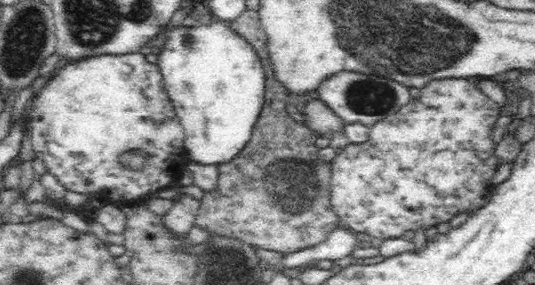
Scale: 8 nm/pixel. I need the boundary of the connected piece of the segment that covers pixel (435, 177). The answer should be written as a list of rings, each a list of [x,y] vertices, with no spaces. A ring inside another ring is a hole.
[[[442,79],[432,82],[432,86],[422,89],[422,96],[412,100],[410,104],[406,104],[396,116],[390,116],[382,122],[378,122],[371,127],[370,138],[363,143],[346,145],[342,152],[335,156],[331,163],[332,181],[331,181],[331,204],[334,212],[339,216],[339,220],[356,234],[367,235],[375,237],[376,239],[394,239],[403,236],[405,232],[417,231],[419,229],[428,229],[434,227],[441,222],[449,221],[453,216],[459,212],[476,210],[481,208],[488,198],[482,198],[489,188],[490,181],[497,171],[496,158],[492,155],[495,143],[491,138],[491,127],[496,119],[500,116],[498,114],[499,106],[495,100],[492,100],[487,94],[482,92],[476,80],[464,79]]]

